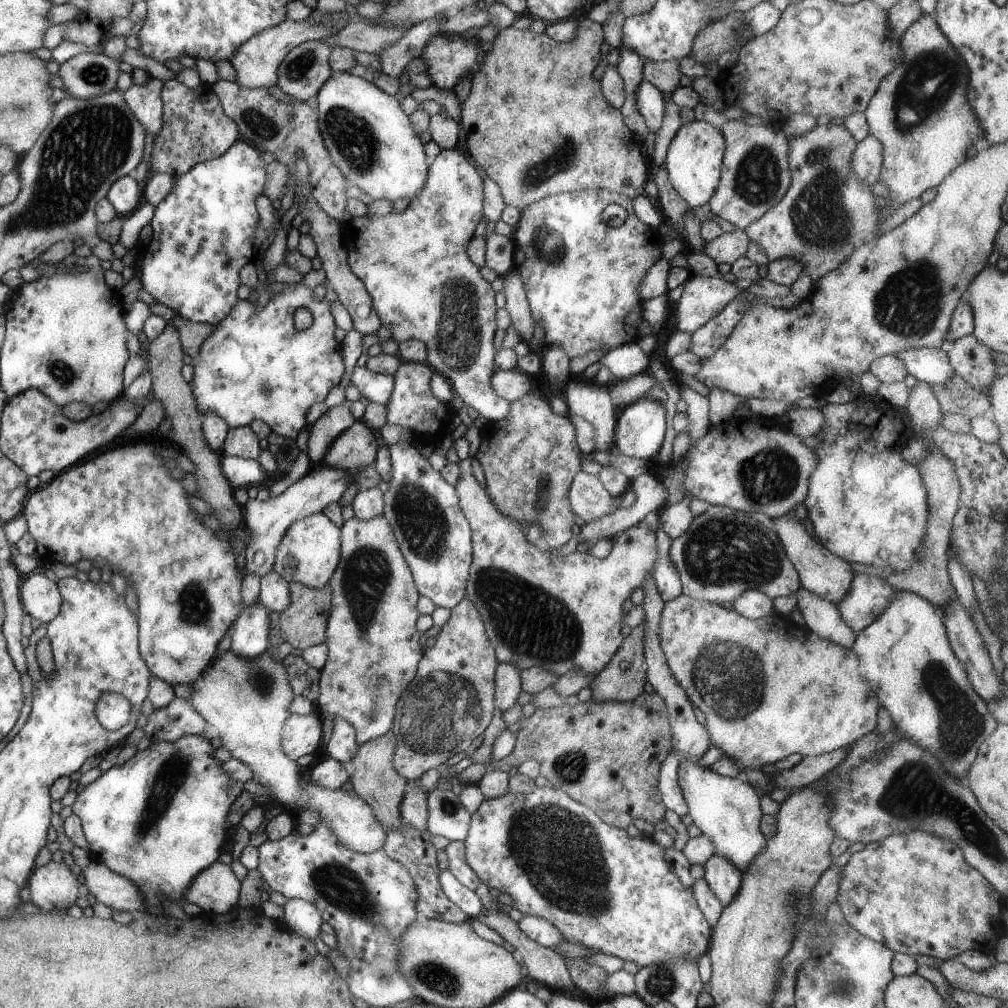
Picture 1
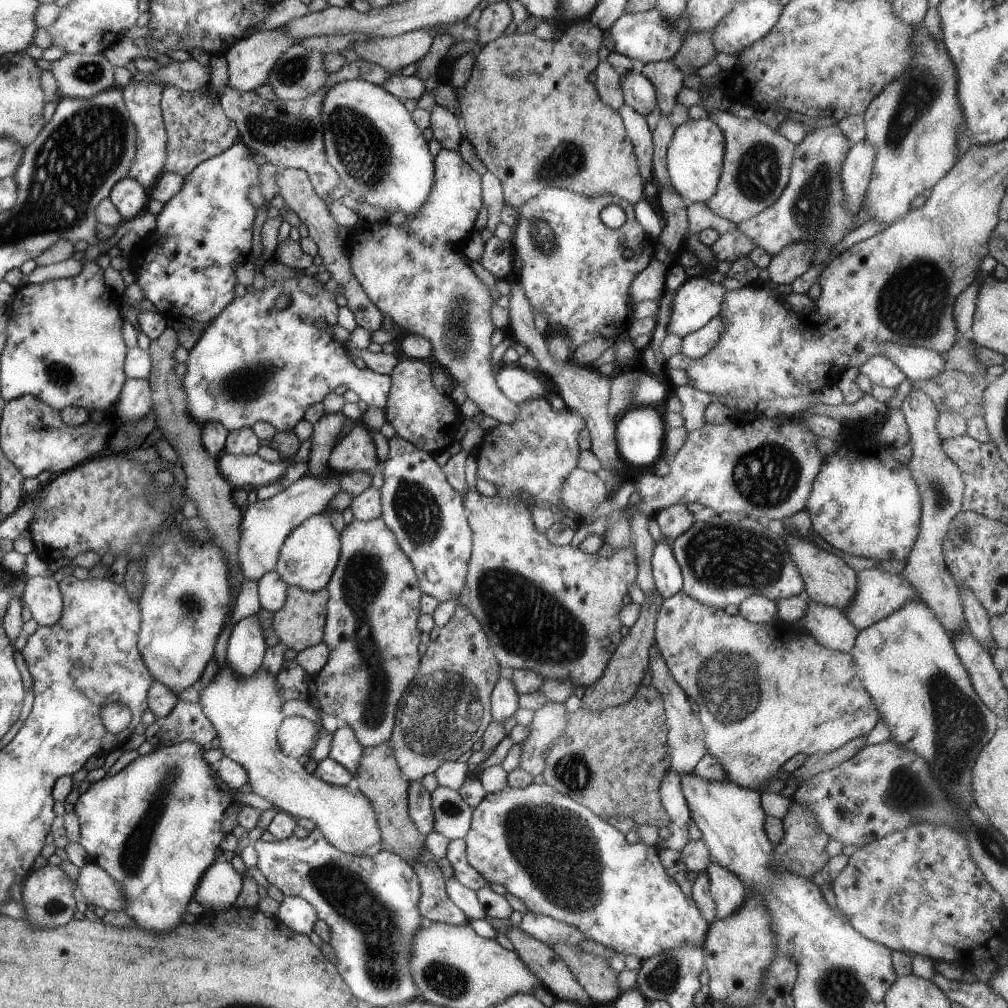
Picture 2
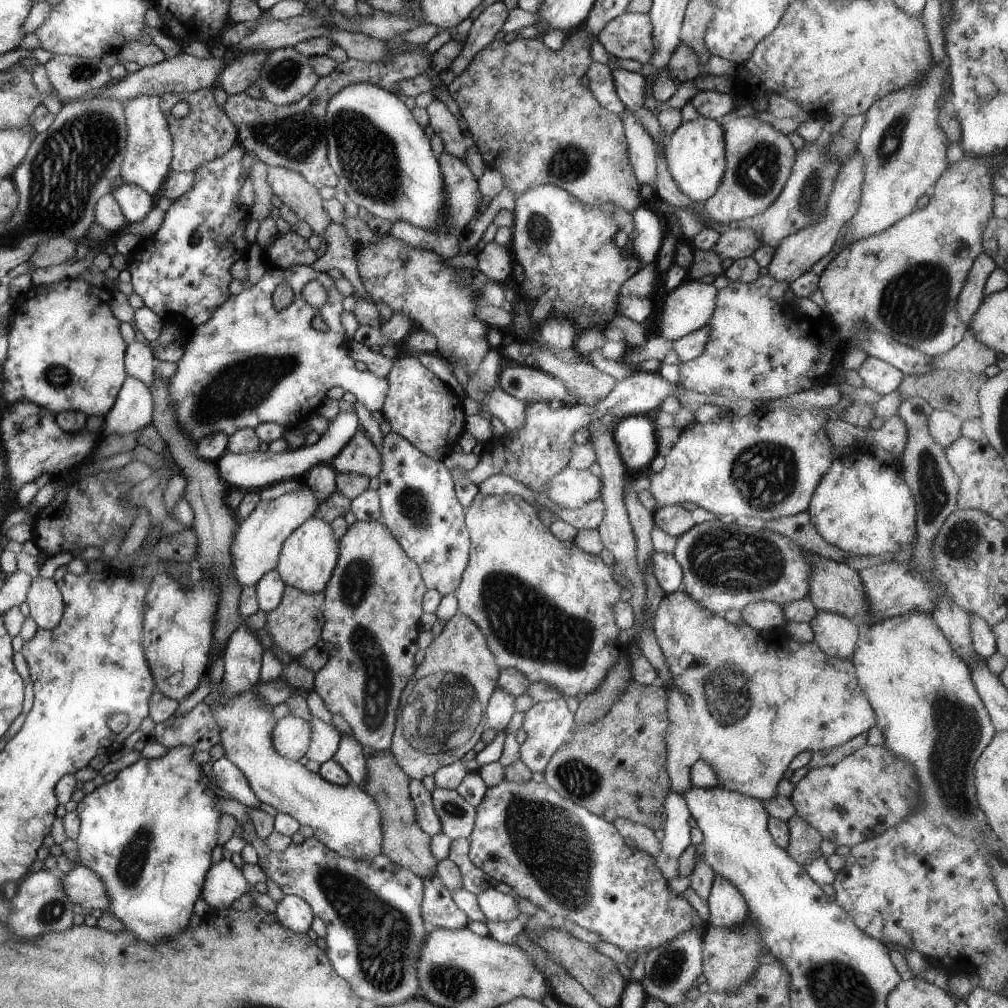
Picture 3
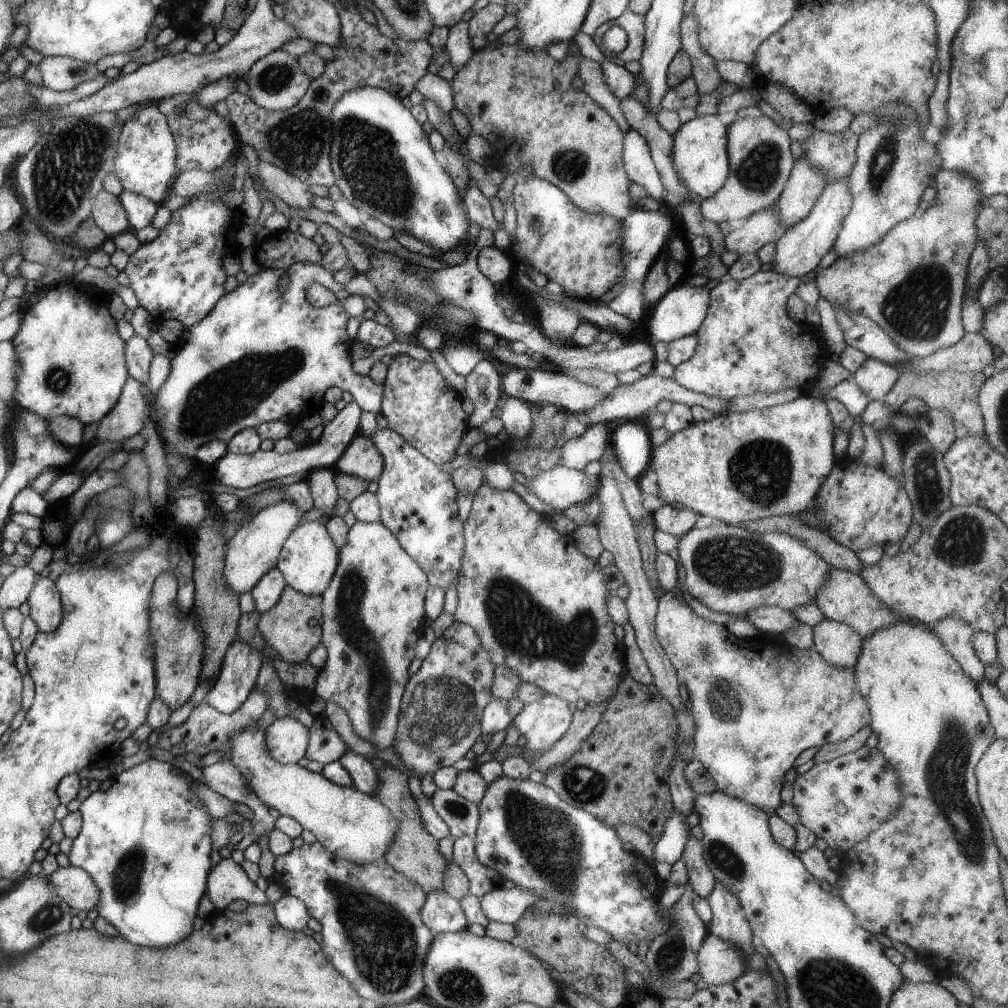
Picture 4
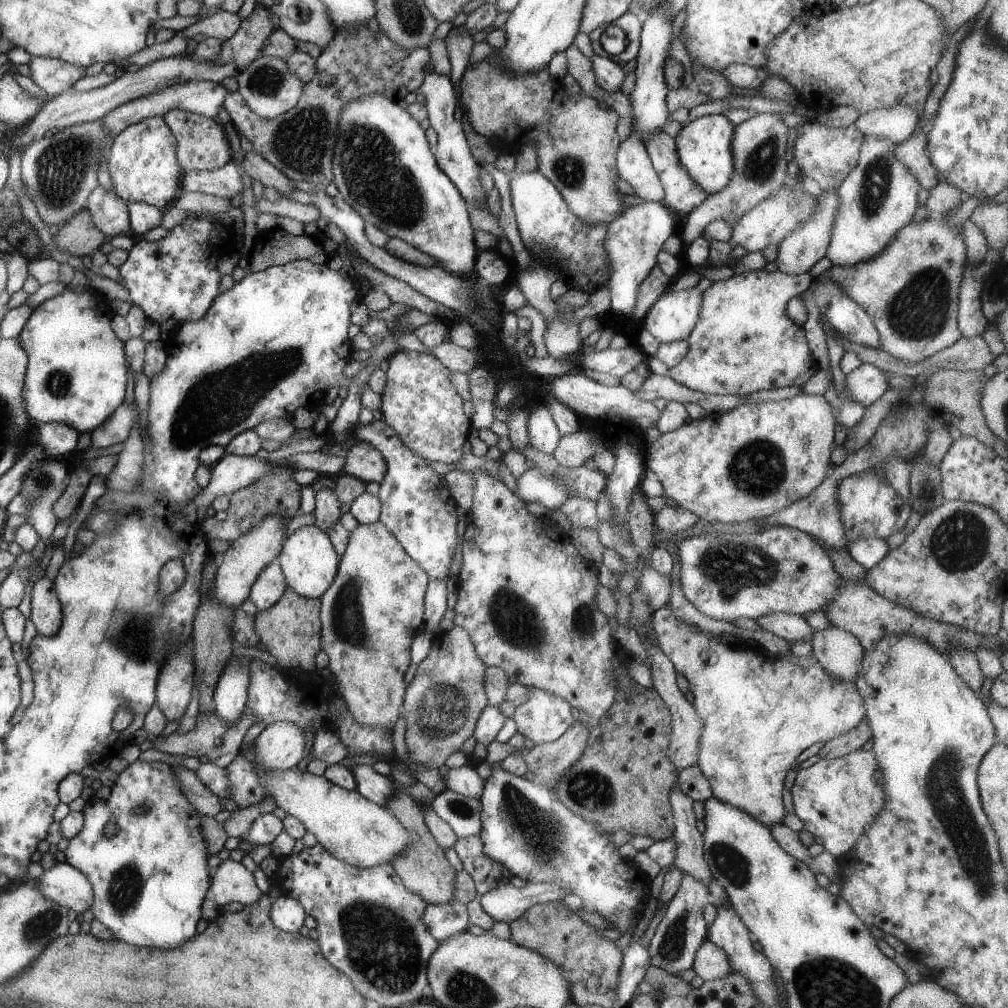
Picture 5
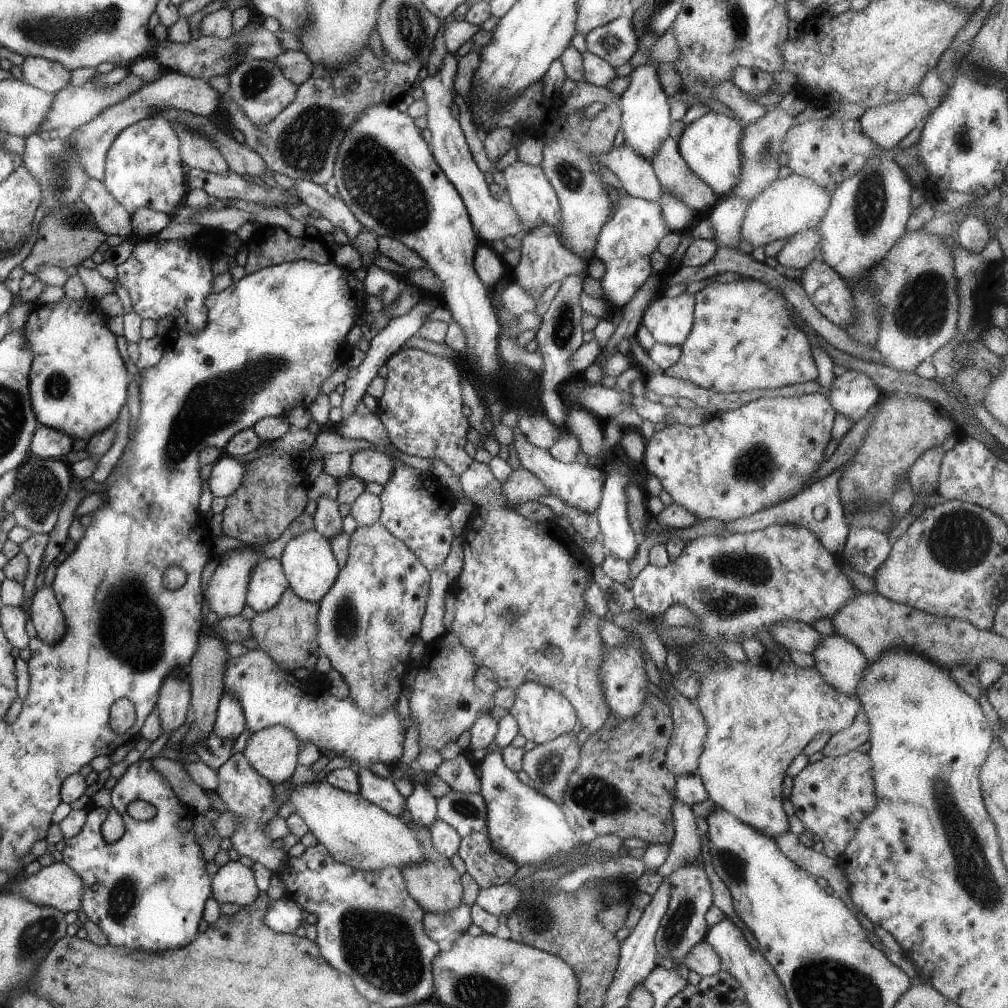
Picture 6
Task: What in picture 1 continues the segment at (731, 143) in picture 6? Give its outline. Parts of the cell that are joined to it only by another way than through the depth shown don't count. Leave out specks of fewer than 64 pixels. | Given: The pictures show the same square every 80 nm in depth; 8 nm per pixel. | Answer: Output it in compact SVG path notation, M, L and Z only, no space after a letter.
M694 120L683 124L677 131L668 148L664 167L672 187L690 209L700 208L714 195L720 181L724 154L724 136L708 122Z

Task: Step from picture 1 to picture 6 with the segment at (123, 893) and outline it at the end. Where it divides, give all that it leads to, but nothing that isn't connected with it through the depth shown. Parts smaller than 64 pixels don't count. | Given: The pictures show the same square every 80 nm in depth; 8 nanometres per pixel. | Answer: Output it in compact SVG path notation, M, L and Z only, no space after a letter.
M64 862L42 867L35 875L14 884L14 888L39 905L57 908L63 913L81 909L85 884L78 873Z

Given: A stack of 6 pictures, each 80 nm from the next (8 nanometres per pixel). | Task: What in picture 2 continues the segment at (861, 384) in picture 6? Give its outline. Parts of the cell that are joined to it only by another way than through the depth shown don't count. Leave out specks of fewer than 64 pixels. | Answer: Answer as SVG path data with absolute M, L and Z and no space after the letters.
M880 354L866 360L859 369L862 375L868 376L874 386L886 389L899 387L907 379L896 364L892 364L886 356Z

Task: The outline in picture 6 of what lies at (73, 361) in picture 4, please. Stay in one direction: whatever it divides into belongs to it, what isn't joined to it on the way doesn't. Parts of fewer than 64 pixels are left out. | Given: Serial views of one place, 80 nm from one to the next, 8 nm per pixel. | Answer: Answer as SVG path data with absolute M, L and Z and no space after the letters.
M65 296L56 304L36 305L22 332L34 355L29 395L36 420L87 442L116 422L128 398L128 370L98 303Z

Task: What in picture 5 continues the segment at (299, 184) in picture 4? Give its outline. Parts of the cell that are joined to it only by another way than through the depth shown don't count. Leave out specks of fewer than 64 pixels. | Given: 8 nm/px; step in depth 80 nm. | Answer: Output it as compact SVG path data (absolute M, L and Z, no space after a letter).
M252 152L244 153L244 168L251 176L252 180L260 180L263 186L276 188L282 197L290 199L292 192L297 189L295 182L286 176L284 172L278 170L270 161L262 158L260 154Z

